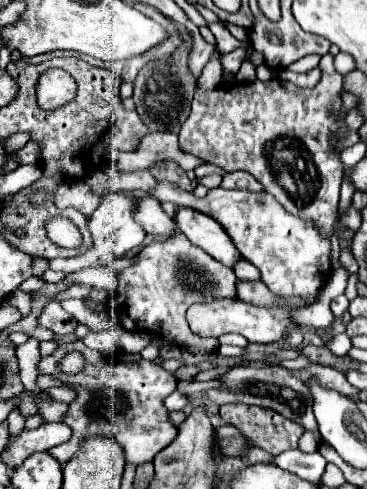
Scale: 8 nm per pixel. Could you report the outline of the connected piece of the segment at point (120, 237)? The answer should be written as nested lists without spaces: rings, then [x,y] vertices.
[[[120,191],[120,193],[104,195],[100,207],[88,219],[88,227],[90,227],[90,233],[94,237],[92,249],[88,249],[84,255],[72,257],[72,259],[50,259],[48,267],[54,271],[62,271],[62,273],[74,273],[74,271],[80,271],[84,267],[110,265],[114,259],[126,255],[132,249],[138,249],[146,237],[146,231],[142,229],[140,223],[136,223],[134,211],[136,211],[136,199],[132,193]]]

